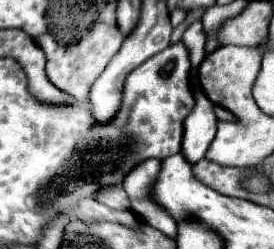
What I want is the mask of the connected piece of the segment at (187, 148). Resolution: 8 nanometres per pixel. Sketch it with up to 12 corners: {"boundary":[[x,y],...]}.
{"boundary":[[196,91],[184,119],[182,153],[200,161],[214,139],[212,101]]}

